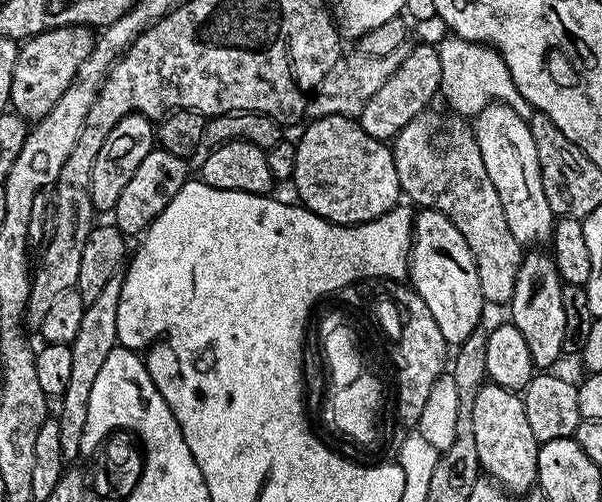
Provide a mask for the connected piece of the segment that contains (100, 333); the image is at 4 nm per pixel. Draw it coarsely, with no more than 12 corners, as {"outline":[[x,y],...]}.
{"outline":[[122,275],[87,304],[70,343],[71,378],[57,414],[68,463],[80,441],[93,382],[118,345]]}

